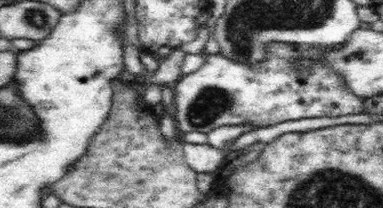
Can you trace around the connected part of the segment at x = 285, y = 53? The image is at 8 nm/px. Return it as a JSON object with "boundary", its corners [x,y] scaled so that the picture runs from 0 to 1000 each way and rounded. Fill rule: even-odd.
{"boundary":[[[721,212],[718,226],[708,236],[702,255],[700,284],[681,293],[676,303],[676,332],[653,332],[653,317],[645,313],[619,313],[606,293],[590,288],[585,274],[577,274],[572,260],[556,260],[540,274],[538,298],[509,346],[493,361],[475,361],[467,370],[460,394],[449,409],[454,442],[454,495],[449,524],[449,553],[457,572],[457,611],[462,635],[480,654],[488,639],[551,639],[551,630],[561,630],[561,620],[572,620],[572,611],[587,611],[587,601],[619,601],[627,591],[655,587],[671,596],[692,596],[697,601],[718,601],[734,591],[736,582],[765,582],[765,572],[807,572],[807,563],[880,563],[888,553],[906,553],[911,543],[930,543],[935,514],[945,481],[935,481],[930,466],[922,466],[914,447],[906,447],[888,418],[888,399],[877,370],[864,365],[856,327],[849,327],[843,313],[828,313],[825,327],[817,327],[812,341],[815,365],[796,365],[794,385],[783,399],[775,399],[775,351],[762,341],[762,322],[757,322],[755,303],[739,303],[744,284],[757,284],[760,269],[773,269],[775,255],[786,255],[791,236],[817,236],[809,226],[775,226],[770,216],[734,216]]]}

